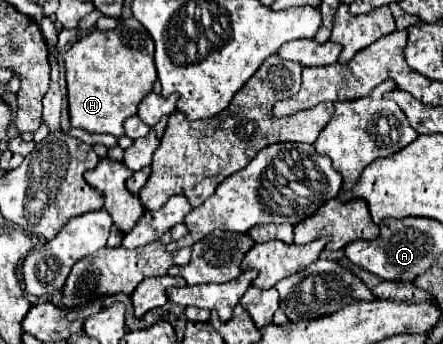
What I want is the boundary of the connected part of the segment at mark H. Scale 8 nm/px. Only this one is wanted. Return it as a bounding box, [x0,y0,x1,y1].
[64,18,156,136]

